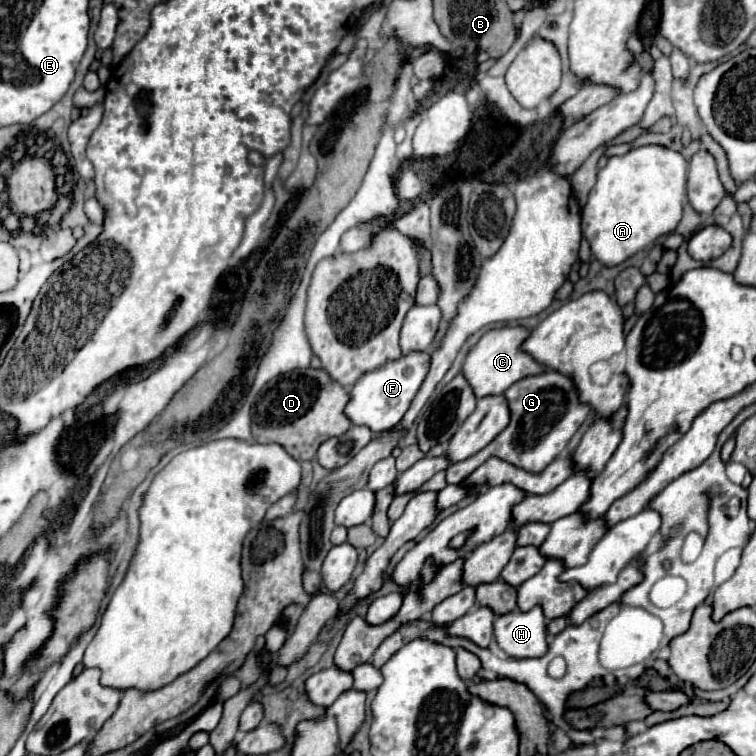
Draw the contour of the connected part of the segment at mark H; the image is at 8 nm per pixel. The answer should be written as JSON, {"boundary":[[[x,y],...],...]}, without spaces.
{"boundary":[[[539,605],[529,611],[515,609],[495,619],[495,639],[511,657],[543,657],[549,649],[547,637],[547,621]]]}

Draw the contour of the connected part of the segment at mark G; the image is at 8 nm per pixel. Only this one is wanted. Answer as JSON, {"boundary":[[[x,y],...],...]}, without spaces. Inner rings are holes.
{"boundary":[[[547,369],[541,375],[531,375],[513,383],[505,391],[505,397],[511,405],[509,427],[479,453],[467,457],[465,461],[451,463],[447,467],[447,483],[461,483],[465,477],[469,477],[469,473],[473,473],[473,469],[477,469],[477,465],[485,463],[489,457],[499,457],[521,469],[541,473],[557,455],[561,455],[571,437],[577,433],[577,429],[585,423],[587,415],[591,413],[591,405],[581,403],[573,379],[551,369]]]}

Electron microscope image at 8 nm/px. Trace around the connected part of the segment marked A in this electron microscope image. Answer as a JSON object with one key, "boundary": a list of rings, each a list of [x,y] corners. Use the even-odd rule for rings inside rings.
{"boundary":[[[663,145],[635,147],[621,157],[611,157],[597,173],[597,183],[589,191],[581,213],[581,229],[589,241],[591,255],[613,267],[651,247],[657,237],[673,233],[683,213],[685,181],[687,161],[679,151]]]}

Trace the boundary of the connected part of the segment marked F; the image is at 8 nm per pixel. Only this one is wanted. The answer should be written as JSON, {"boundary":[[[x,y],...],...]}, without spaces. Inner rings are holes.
{"boundary":[[[413,351],[401,355],[397,361],[387,361],[385,365],[381,365],[381,369],[373,369],[373,373],[365,373],[365,377],[361,377],[351,387],[351,401],[345,407],[347,417],[355,425],[369,427],[373,433],[381,433],[395,427],[409,409],[419,387],[423,385],[429,365],[431,365],[431,355],[427,351]]]}

